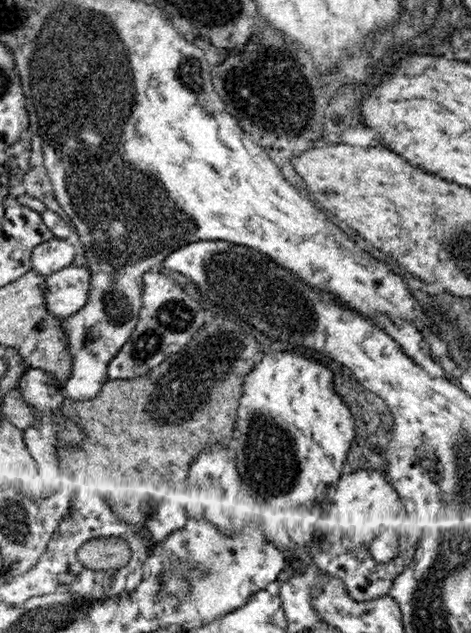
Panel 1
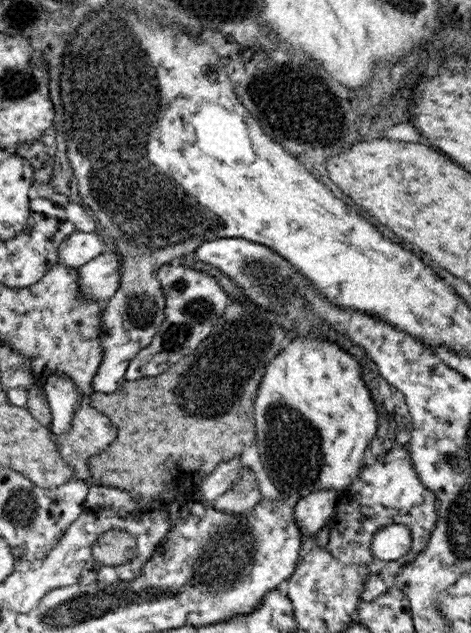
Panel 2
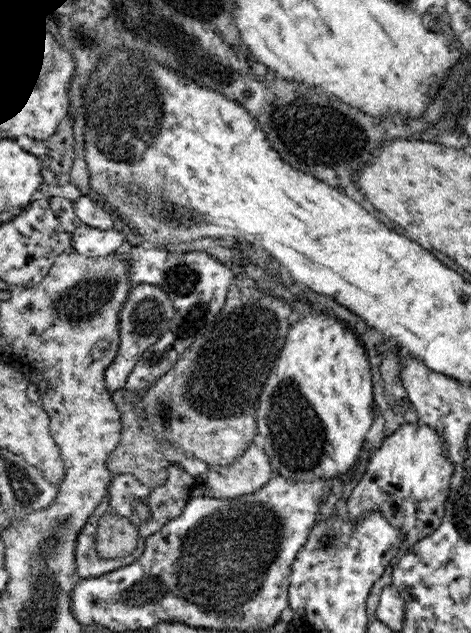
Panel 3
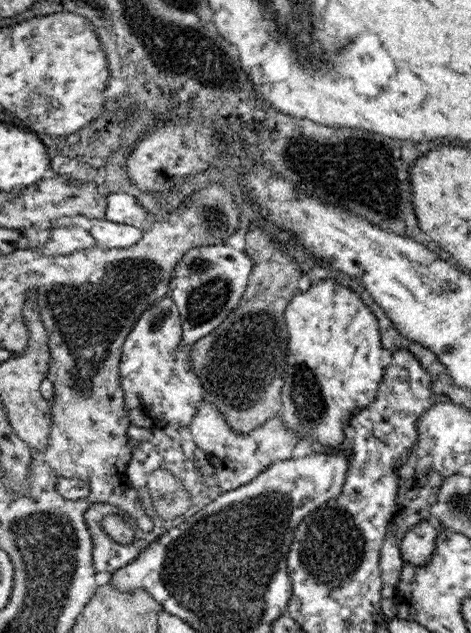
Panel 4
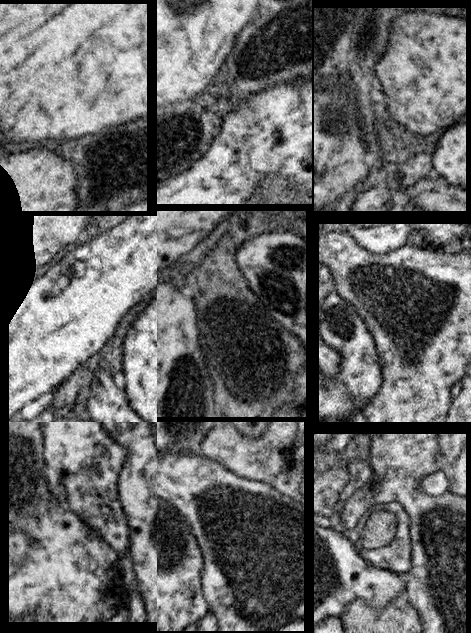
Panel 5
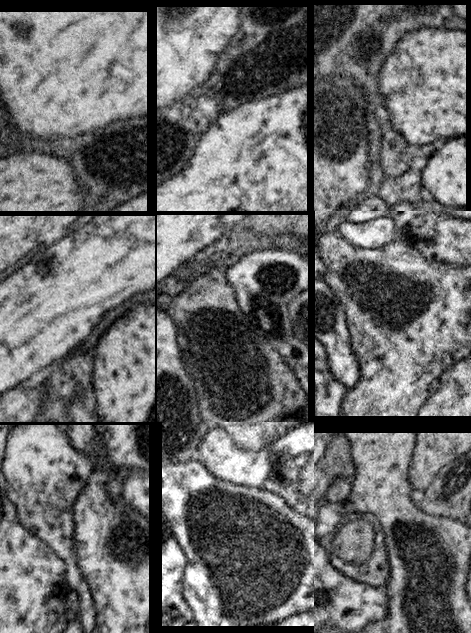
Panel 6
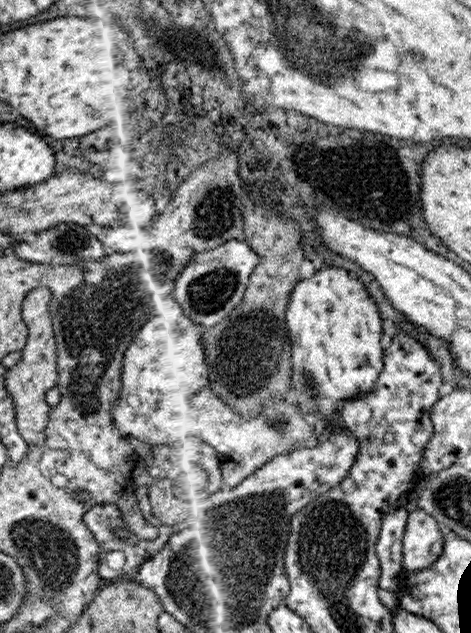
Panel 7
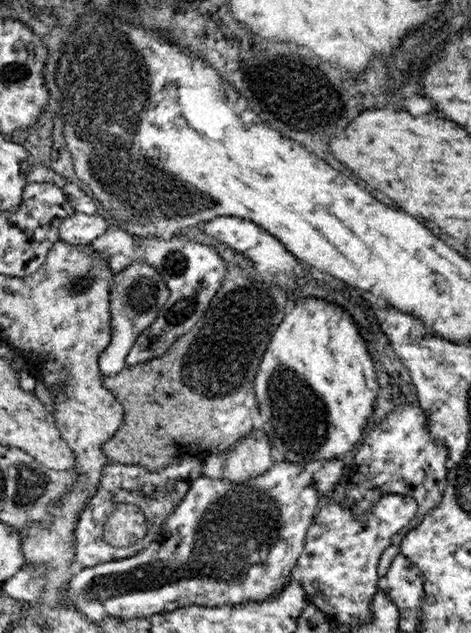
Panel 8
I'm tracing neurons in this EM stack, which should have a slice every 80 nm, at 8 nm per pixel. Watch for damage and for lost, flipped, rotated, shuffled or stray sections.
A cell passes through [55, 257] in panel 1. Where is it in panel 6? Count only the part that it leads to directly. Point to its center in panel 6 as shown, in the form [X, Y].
[379, 232]

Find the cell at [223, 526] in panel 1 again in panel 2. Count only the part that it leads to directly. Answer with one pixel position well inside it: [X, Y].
[240, 500]

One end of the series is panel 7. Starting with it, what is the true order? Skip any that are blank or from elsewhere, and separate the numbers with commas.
7, 4, 5, 6, 3, 8, 2, 1

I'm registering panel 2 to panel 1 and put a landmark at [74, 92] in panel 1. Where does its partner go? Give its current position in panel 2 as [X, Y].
[93, 89]

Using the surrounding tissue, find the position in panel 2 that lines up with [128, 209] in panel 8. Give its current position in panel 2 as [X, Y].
[135, 227]

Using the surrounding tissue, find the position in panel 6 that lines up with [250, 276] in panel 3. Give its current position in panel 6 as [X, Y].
[214, 279]

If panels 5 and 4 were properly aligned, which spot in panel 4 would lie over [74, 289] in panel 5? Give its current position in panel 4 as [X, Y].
[423, 282]

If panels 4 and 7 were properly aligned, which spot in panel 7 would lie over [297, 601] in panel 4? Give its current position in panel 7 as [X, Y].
[296, 595]

